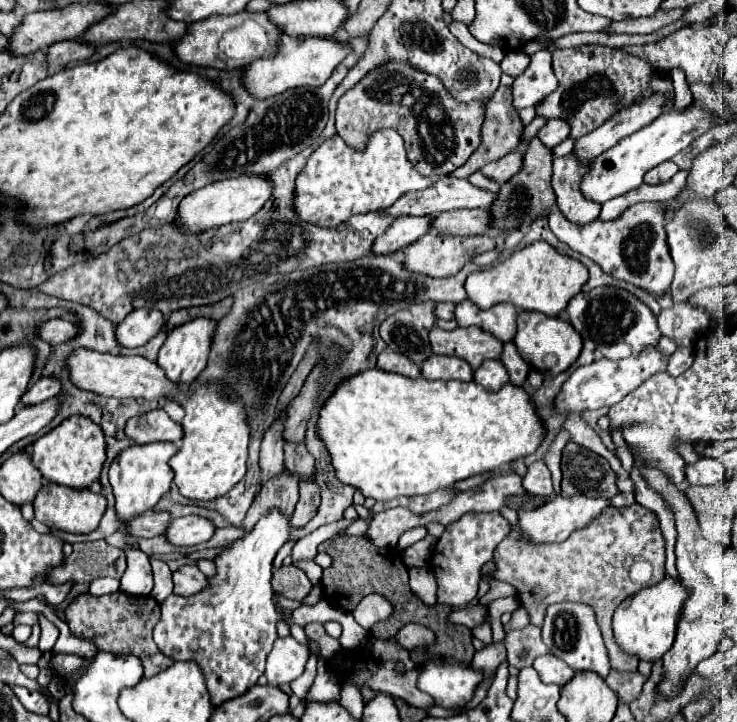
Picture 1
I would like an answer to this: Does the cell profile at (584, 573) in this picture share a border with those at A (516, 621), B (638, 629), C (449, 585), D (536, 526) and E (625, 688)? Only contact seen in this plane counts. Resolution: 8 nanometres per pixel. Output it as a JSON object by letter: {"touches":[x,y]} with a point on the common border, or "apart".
{"A":{"touches":[527,613]},"B":{"touches":[614,614]},"C":{"touches":[500,542]},"D":{"touches":[567,537]},"E":{"touches":[623,672]}}

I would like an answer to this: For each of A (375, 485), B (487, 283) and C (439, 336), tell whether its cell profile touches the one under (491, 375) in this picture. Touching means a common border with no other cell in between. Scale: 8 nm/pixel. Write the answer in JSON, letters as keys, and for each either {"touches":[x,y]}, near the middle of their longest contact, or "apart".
{"A":{"touches":[486,388]},"B":"apart","C":{"touches":[484,360]}}

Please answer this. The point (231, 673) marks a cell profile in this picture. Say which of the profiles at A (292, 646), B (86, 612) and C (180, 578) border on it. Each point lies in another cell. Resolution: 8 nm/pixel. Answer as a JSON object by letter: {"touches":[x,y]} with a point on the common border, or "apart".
{"A":{"touches":[267,654]},"B":{"touches":[153,637]},"C":{"touches":[194,592]}}

